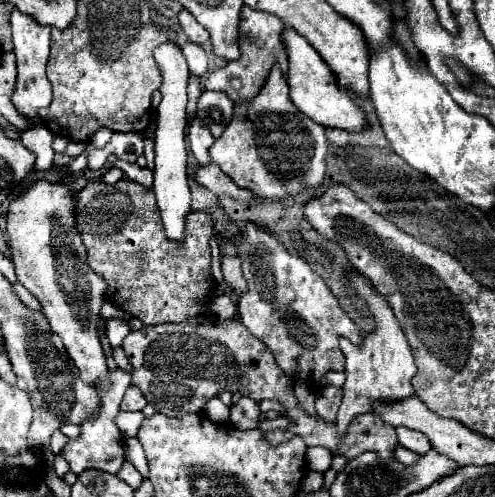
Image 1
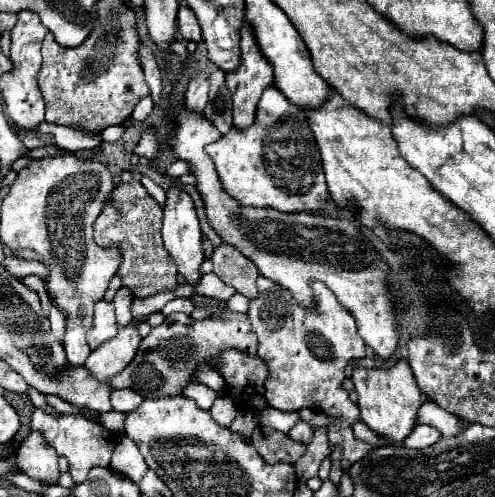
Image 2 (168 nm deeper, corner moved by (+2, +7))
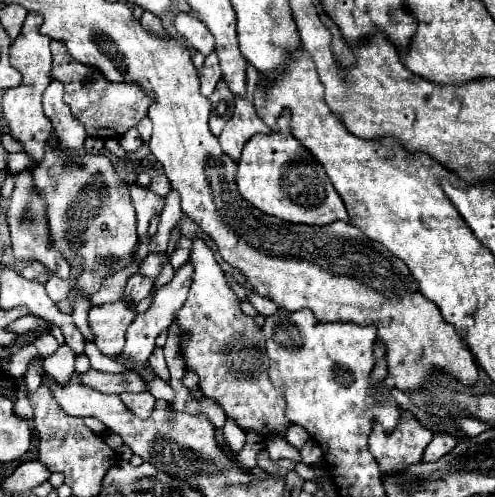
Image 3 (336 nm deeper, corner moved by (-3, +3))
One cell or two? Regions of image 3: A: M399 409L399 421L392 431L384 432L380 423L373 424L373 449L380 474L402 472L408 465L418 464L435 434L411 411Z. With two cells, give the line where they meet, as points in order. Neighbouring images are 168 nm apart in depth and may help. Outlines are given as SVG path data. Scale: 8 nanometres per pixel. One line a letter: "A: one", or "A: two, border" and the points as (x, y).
A: one

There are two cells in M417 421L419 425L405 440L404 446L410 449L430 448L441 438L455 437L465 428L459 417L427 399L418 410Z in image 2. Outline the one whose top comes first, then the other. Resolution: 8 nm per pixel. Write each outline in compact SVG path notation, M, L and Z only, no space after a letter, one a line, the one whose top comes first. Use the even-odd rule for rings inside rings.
M425 399L418 410L417 421L419 421L419 424L426 424L438 429L442 433L443 438L455 437L455 435L462 433L465 428L459 422L459 417L445 411L439 405L427 399Z
M419 424L405 440L404 446L410 449L426 449L435 445L441 438L443 435L438 429L426 424Z

